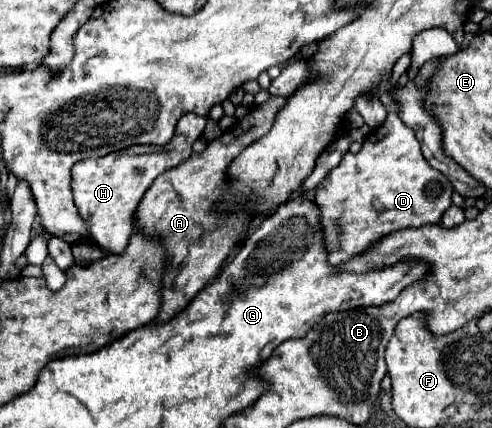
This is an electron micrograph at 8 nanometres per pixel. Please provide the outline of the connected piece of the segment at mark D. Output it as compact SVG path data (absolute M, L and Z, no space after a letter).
M388 114L386 122L372 130L372 140L364 140L358 154L346 152L342 162L330 170L330 174L316 186L314 204L320 210L320 224L324 230L324 242L328 250L328 262L332 266L338 266L352 258L354 254L364 252L372 242L380 240L382 236L404 230L404 228L418 228L424 224L438 224L442 214L452 206L452 186L444 174L428 166L420 152L420 142L414 136L414 130L408 128L398 114Z

